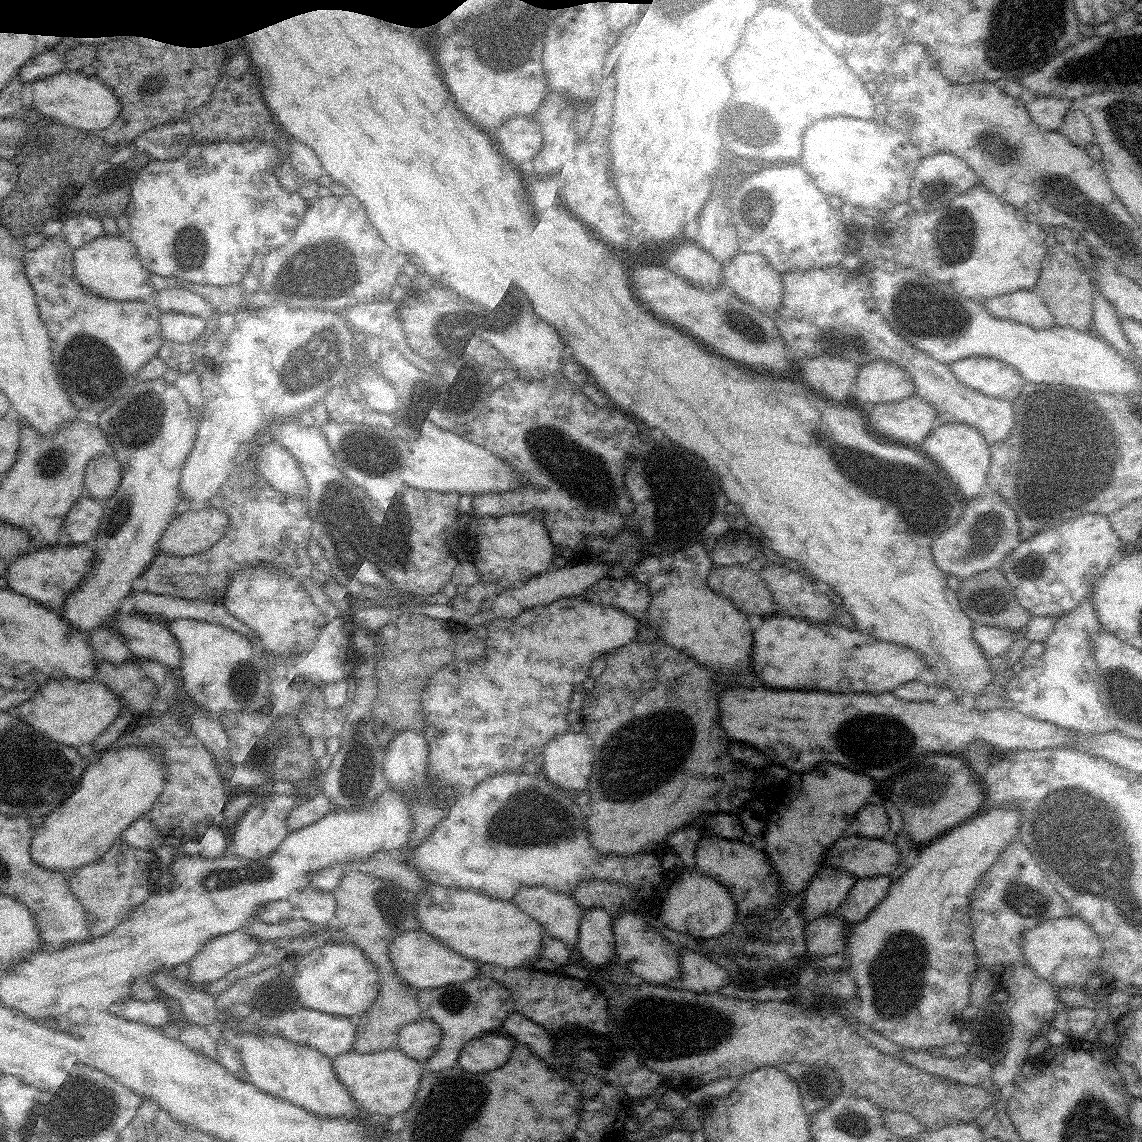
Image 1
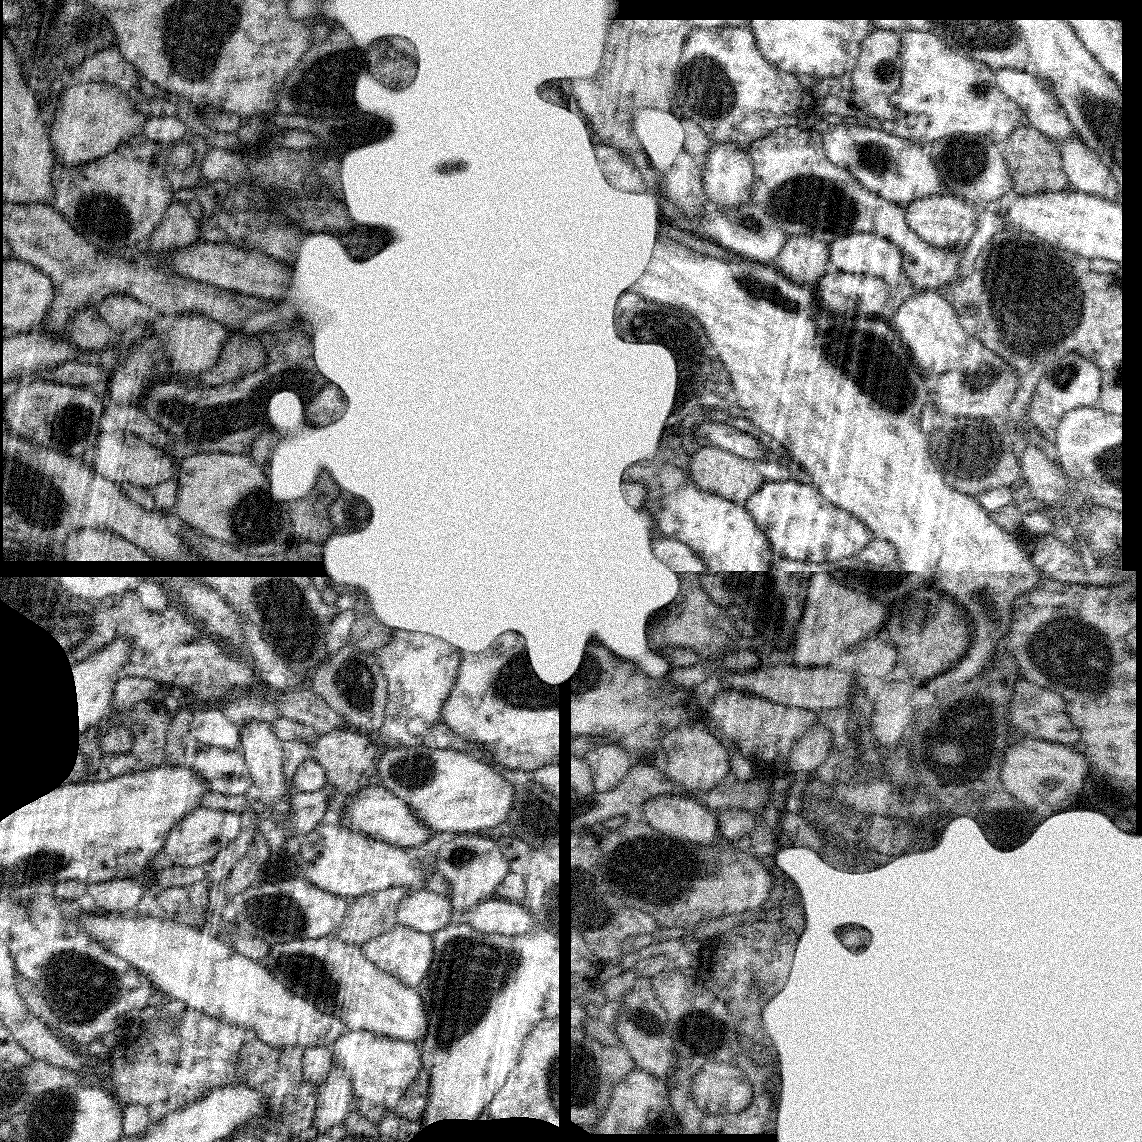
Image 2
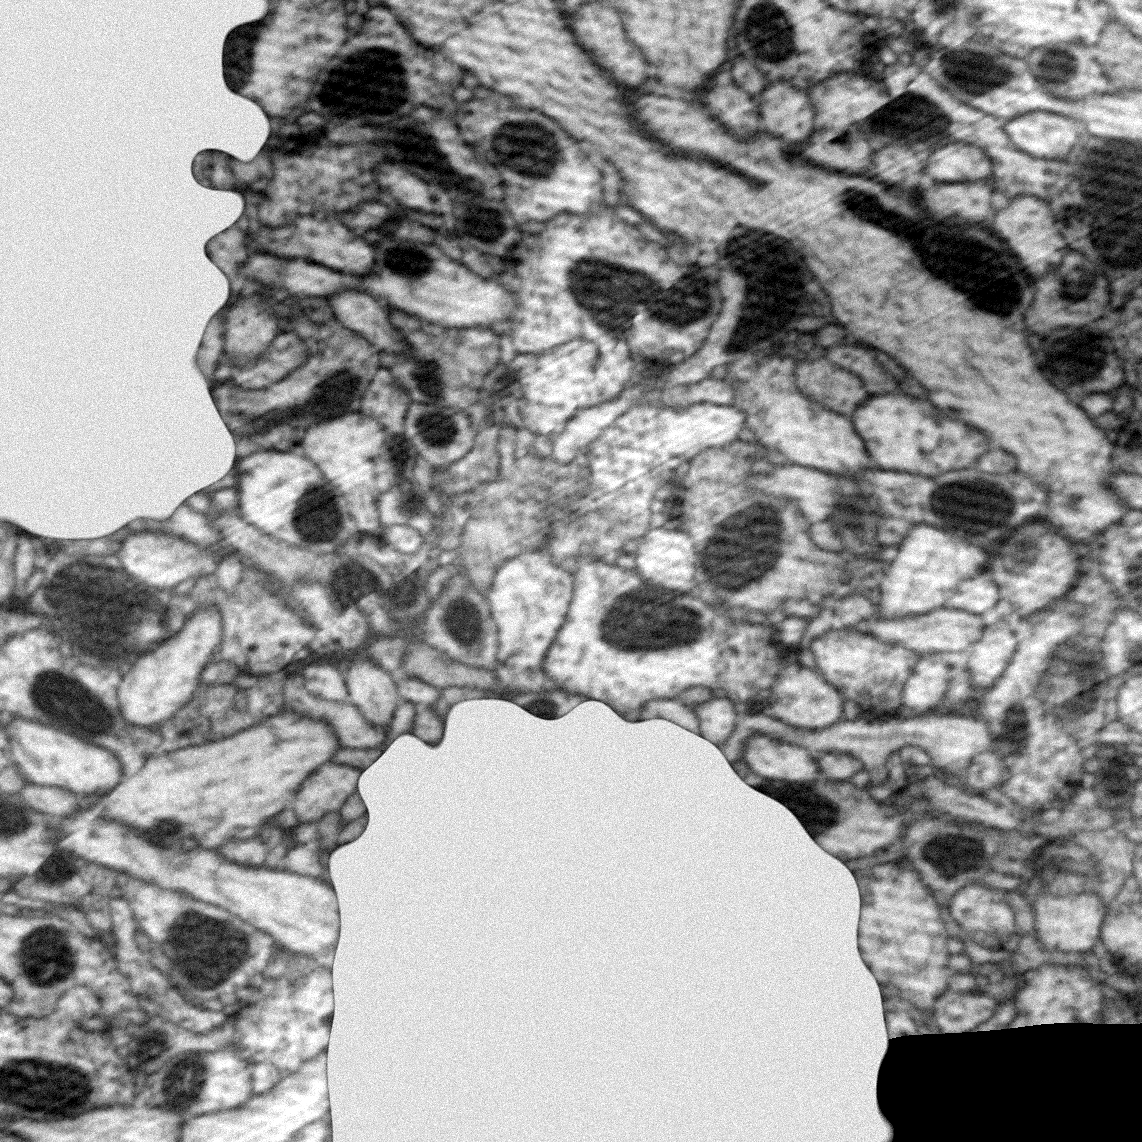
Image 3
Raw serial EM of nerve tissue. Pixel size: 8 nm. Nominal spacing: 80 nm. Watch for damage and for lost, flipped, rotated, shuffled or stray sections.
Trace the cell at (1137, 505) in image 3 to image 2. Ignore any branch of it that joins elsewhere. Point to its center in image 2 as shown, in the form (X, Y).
(1067, 571)

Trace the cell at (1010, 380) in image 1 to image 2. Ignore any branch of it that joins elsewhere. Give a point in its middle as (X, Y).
(942, 220)

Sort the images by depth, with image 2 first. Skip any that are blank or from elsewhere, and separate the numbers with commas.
2, 3, 1

